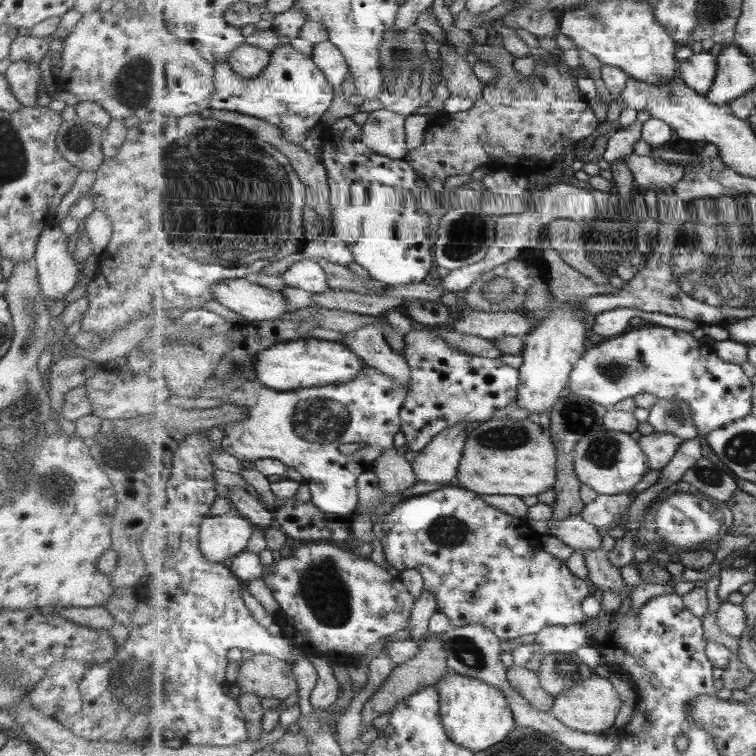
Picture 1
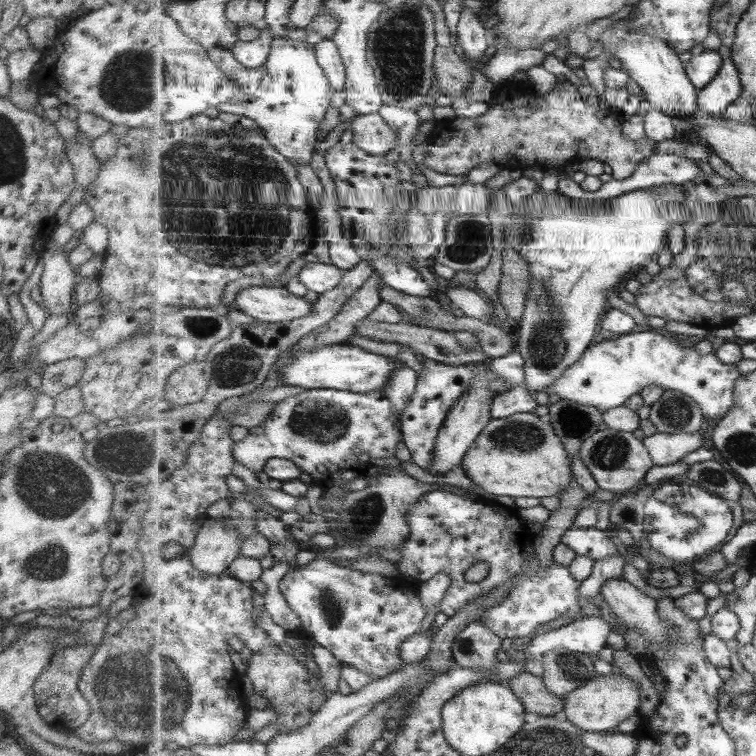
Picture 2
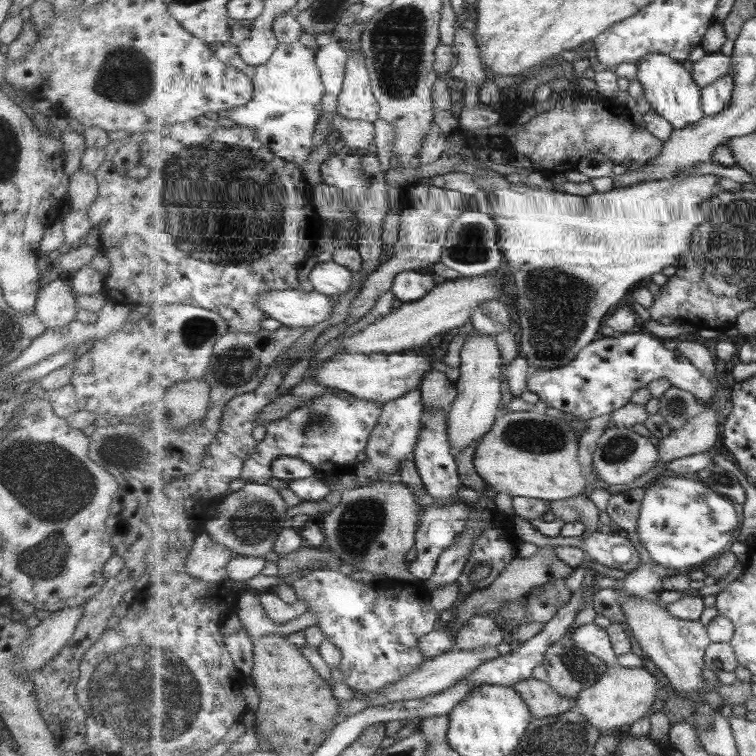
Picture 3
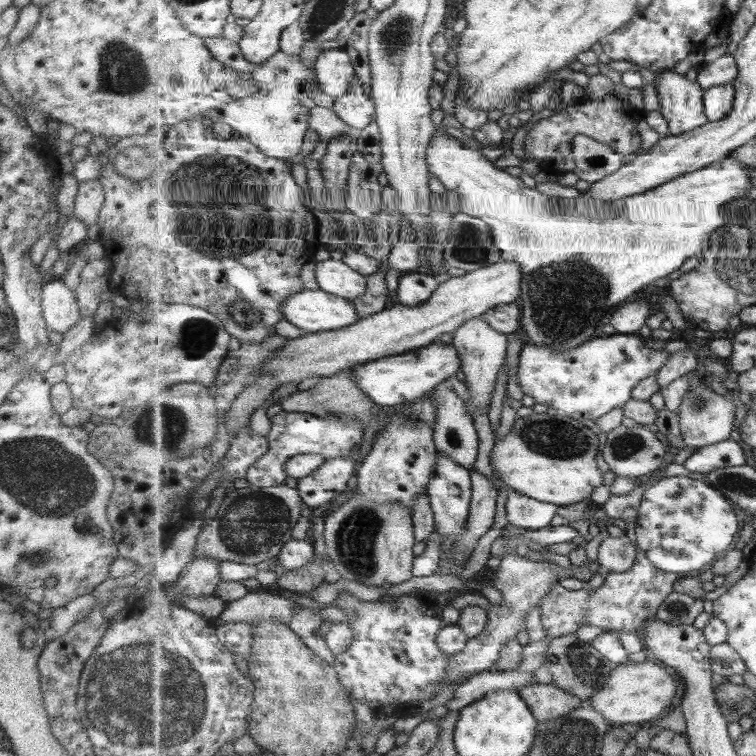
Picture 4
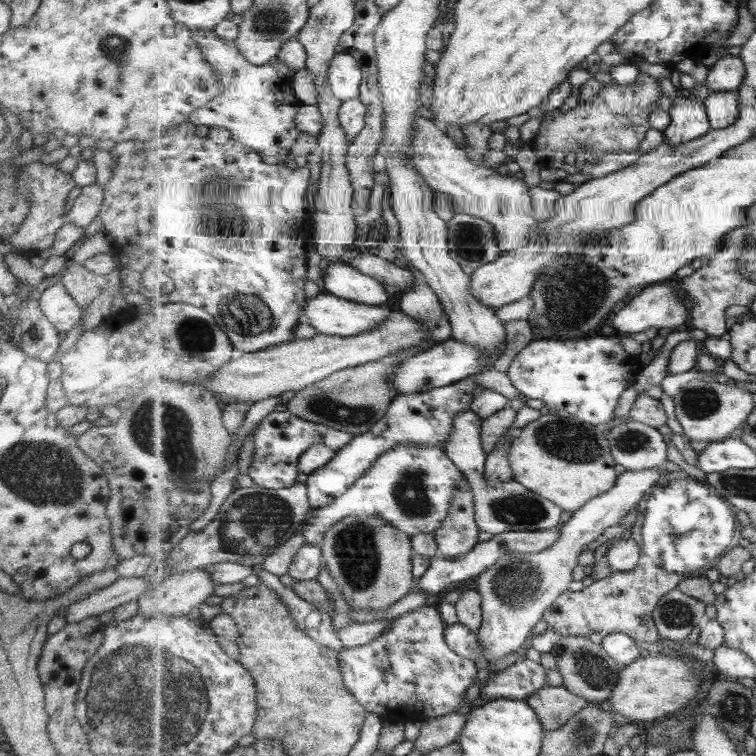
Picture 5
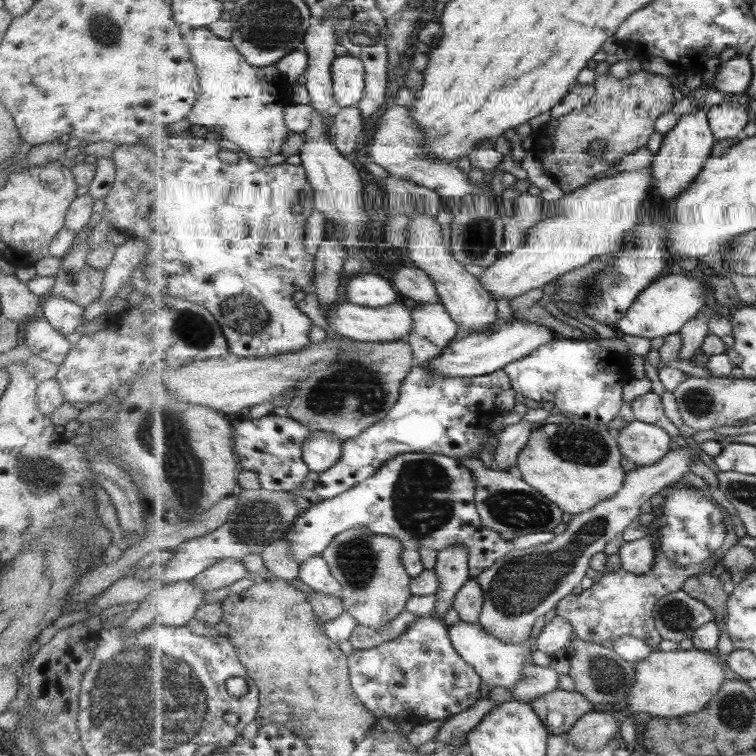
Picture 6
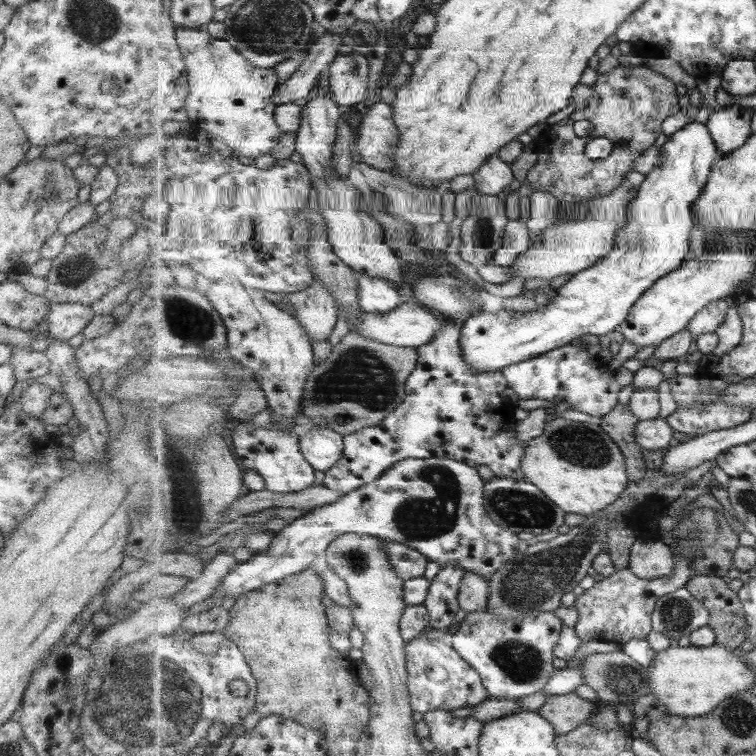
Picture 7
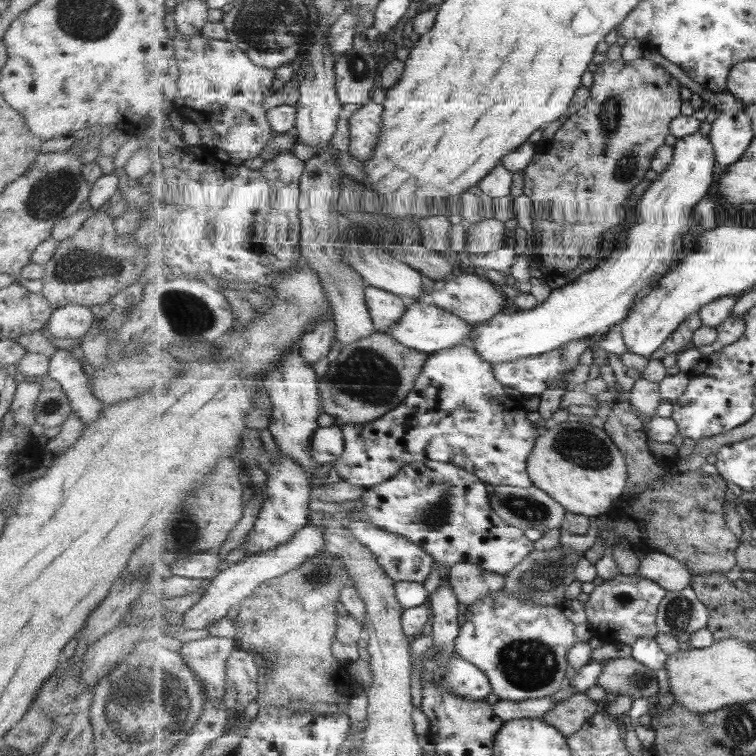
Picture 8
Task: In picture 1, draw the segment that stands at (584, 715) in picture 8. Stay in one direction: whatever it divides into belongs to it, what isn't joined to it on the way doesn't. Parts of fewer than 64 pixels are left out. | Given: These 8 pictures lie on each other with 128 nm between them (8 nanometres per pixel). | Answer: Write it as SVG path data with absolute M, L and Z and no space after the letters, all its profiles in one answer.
M513 666L508 669L509 683L517 690L531 706L537 710L550 712L555 705L555 696L548 694L541 685L537 672Z

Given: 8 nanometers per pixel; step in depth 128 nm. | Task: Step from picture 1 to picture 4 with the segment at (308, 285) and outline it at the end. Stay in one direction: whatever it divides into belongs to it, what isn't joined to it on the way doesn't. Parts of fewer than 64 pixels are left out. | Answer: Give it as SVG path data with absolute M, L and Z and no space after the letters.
M343 259L319 261L315 268L319 289L358 302L367 292L367 278L353 270Z

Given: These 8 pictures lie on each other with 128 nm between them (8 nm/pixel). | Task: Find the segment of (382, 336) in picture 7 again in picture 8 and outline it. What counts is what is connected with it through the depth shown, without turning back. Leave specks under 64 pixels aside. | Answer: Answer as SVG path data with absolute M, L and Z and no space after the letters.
M422 299L408 302L407 309L399 318L399 322L393 324L387 333L409 348L433 354L439 350L453 348L461 342L471 341L471 332L473 332L473 325L461 319L457 313L437 307L435 303Z

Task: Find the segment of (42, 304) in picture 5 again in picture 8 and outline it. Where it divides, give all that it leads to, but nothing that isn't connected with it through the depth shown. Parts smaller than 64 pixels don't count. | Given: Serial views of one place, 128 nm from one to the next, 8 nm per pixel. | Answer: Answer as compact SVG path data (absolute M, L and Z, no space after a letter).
M67 304L54 307L46 325L52 337L77 338L89 330L94 320L88 307Z

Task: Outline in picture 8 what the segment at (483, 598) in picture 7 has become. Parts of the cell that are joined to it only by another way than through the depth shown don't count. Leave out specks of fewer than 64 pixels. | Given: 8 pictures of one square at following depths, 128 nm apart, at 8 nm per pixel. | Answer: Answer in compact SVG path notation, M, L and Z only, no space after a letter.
M469 562L453 565L449 569L449 578L459 602L467 607L491 593L501 591L505 586L504 575Z

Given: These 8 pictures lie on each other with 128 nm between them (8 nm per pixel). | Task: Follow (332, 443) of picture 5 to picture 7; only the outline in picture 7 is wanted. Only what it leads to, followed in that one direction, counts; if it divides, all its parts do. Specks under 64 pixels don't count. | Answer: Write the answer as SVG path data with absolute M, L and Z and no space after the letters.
M271 421L266 428L255 428L250 422L238 422L229 439L243 468L259 473L265 479L267 490L289 494L302 492L318 483L313 465L301 452L300 437L293 431L281 431L276 422Z

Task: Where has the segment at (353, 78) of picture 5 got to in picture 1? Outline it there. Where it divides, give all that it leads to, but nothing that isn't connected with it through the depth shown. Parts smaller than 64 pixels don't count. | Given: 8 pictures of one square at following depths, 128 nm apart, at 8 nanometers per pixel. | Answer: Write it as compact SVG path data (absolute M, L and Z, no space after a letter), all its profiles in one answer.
M330 40L314 45L311 57L334 87L339 88L347 80L350 66L345 55Z

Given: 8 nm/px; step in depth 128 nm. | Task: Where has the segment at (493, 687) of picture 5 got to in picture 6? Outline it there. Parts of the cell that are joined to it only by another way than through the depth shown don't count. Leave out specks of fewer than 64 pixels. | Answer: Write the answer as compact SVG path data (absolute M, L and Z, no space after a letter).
M527 664L524 670L525 678L511 692L519 702L533 703L537 698L552 694L559 689L559 672L553 668L543 668Z

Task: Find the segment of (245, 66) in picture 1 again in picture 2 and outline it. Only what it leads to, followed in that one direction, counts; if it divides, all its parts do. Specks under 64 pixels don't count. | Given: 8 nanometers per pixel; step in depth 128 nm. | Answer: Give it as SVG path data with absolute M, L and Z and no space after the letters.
M267 29L261 30L261 37L252 40L240 40L232 48L237 61L249 68L259 68L267 63L272 51L274 36Z

